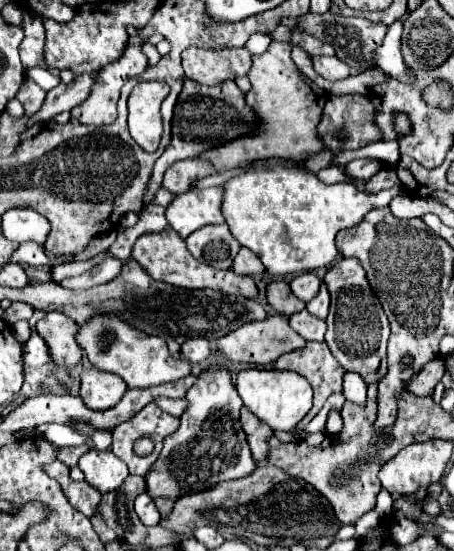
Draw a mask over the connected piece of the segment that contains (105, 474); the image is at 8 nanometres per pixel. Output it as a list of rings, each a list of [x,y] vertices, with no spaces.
[[[91,449],[79,459],[79,469],[85,473],[85,481],[93,485],[99,493],[107,493],[117,489],[129,471],[125,469],[123,461],[117,461],[109,451]]]

